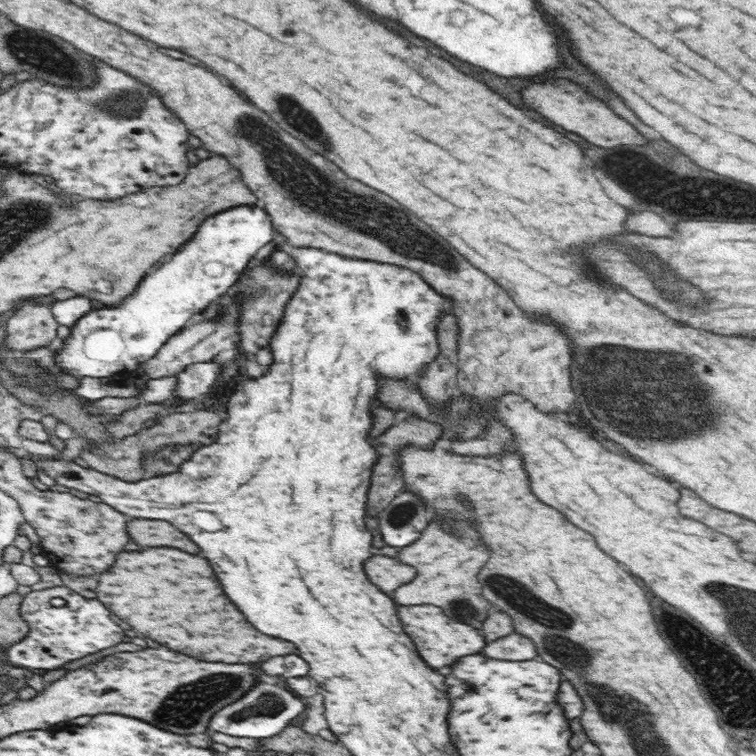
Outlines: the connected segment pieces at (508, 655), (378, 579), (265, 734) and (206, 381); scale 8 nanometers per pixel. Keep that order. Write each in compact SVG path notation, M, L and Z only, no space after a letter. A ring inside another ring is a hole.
M512 634L506 638L500 638L498 642L494 640L490 646L486 646L482 650L484 656L490 658L500 658L500 660L532 660L538 656L536 646L532 644L532 640L528 640L526 636L520 634Z
M372 556L370 560L366 560L366 574L382 592L394 592L402 584L414 580L416 570L394 558Z
M260 682L254 688L254 692L247 693L244 700L237 702L238 704L230 704L227 708L216 712L208 722L208 729L244 739L270 738L280 734L292 721L295 721L300 712L304 712L304 702L298 700L298 697L293 696L288 690Z
M214 361L199 362L186 366L182 372L179 372L176 392L172 398L176 401L188 402L193 400L198 402L205 394L210 392L210 386L216 382L222 364Z

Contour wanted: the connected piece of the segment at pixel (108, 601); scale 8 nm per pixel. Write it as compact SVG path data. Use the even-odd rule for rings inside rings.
M148 548L148 550L142 550L142 552L120 552L118 554L118 560L114 562L114 566L108 572L97 576L97 578L100 578L100 584L97 586L97 599L100 602L104 602L110 608L110 612L114 612L122 620L126 620L138 634L142 634L146 638L152 638L152 640L168 646L170 650L178 650L178 652L182 652L186 656L194 656L194 658L200 658L200 660L206 660L206 662L226 662L226 664L250 664L250 662L264 662L264 660L268 660L272 656L296 654L294 644L290 644L286 640L274 640L270 636L264 636L260 632L254 632L254 626L250 622L246 622L246 618L238 612L238 608L234 608L234 604L224 596L222 586L220 586L216 574L212 572L212 568L208 566L208 562L204 558L186 554L186 552L178 550L178 548Z

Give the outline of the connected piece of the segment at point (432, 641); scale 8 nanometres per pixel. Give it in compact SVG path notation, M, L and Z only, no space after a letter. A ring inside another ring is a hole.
M432 604L398 606L398 616L402 620L404 632L414 640L420 656L426 660L428 666L434 666L434 668L450 666L454 660L462 656L470 656L484 648L484 638L478 634L476 628L462 622L454 622L442 612L442 608L436 608Z

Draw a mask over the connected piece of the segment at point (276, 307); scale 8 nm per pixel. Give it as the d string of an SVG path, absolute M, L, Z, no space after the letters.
M253 259L248 270L244 270L242 276L246 276L246 278L240 284L240 292L244 294L242 318L240 318L240 322L242 322L240 324L240 348L244 354L254 354L260 364L268 366L268 364L272 364L270 338L282 320L288 300L292 298L292 294L298 288L299 275L297 271L281 272L281 270L277 270L276 266L272 268L265 259L262 261Z

